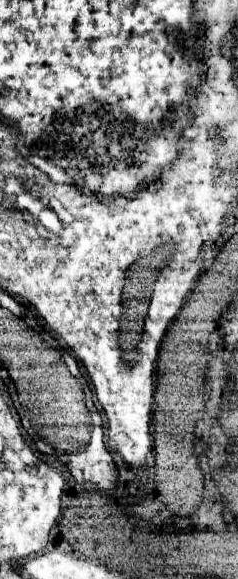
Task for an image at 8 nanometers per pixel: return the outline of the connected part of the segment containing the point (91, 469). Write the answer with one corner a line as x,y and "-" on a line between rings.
63,353
64,361
73,376
82,381
82,387
87,395
87,406
91,410
91,420
93,420
93,434
91,440
87,442
83,452
71,452
58,456
68,470
71,470
71,476
79,482
89,480
95,482
101,490
109,490
115,486
117,480
117,468
113,466
111,454
107,452
103,444
103,430
101,430
101,416
97,408
91,402
91,390
87,388
82,374
79,371
77,361
68,353

